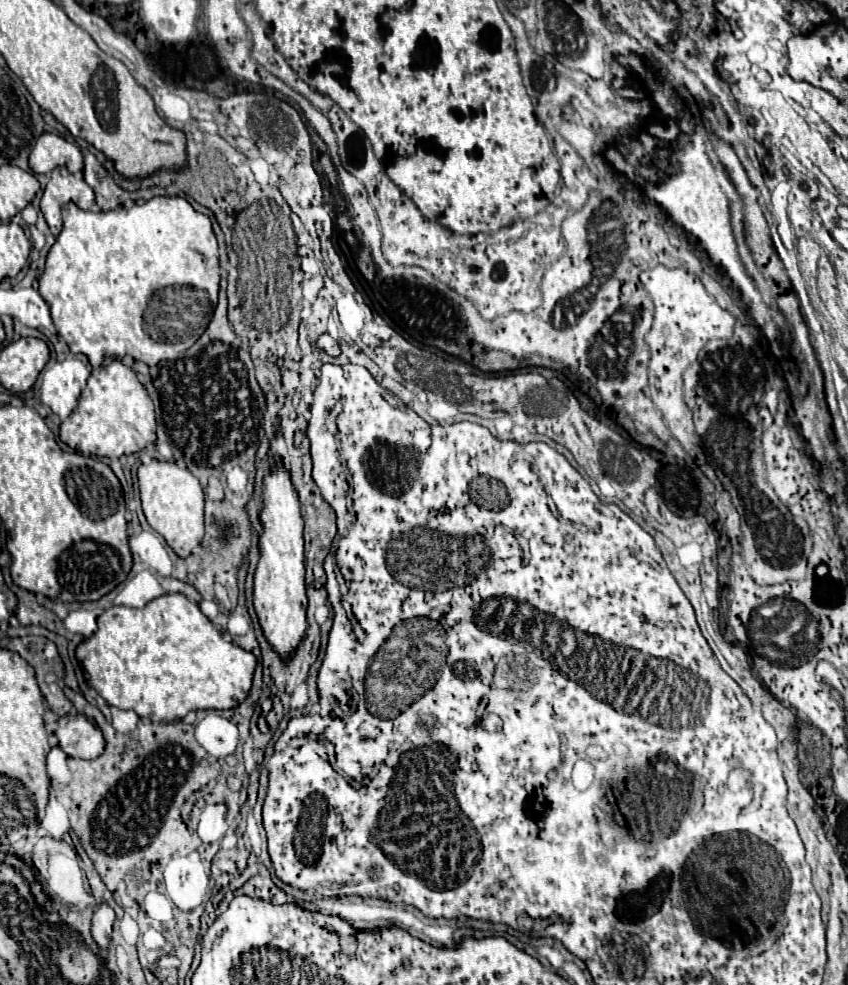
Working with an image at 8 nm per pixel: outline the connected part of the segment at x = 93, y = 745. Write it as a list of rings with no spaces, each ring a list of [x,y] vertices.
[[[81,713],[61,717],[55,737],[59,739],[59,747],[75,759],[97,759],[105,747],[99,727]]]

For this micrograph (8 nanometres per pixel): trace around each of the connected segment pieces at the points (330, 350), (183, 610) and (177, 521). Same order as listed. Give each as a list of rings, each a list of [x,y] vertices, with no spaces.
[[[323,333],[323,335],[317,339],[317,347],[319,347],[323,353],[331,355],[331,357],[339,357],[339,355],[341,355],[339,343],[337,343],[329,333]]]
[[[169,593],[169,595],[161,595],[157,599],[153,599],[151,603],[147,603],[145,607],[141,609],[133,609],[133,607],[111,607],[111,609],[105,609],[99,617],[97,617],[97,625],[99,629],[93,633],[93,637],[85,639],[79,643],[77,651],[75,651],[75,657],[79,659],[79,663],[83,665],[83,669],[87,671],[89,675],[89,685],[113,707],[117,709],[131,709],[135,711],[141,719],[151,719],[153,723],[171,723],[175,719],[183,719],[189,711],[197,711],[197,709],[233,709],[237,707],[249,693],[251,689],[251,681],[253,681],[253,671],[255,671],[255,665],[257,665],[257,659],[253,653],[249,651],[243,651],[239,645],[235,643],[227,643],[223,641],[223,635],[221,631],[217,631],[213,627],[213,623],[199,611],[197,603],[189,601],[185,595],[181,593]]]
[[[151,461],[149,465],[141,465],[137,471],[139,493],[143,503],[143,513],[147,523],[165,537],[167,545],[179,555],[189,557],[191,551],[201,543],[205,527],[203,527],[203,489],[197,477],[187,471],[179,469],[171,461]]]

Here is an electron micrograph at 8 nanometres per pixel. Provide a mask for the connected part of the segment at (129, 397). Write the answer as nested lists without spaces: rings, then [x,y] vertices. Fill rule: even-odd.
[[[113,361],[107,367],[95,369],[87,381],[87,387],[81,391],[77,409],[61,423],[59,439],[81,455],[97,455],[117,459],[121,455],[131,455],[145,449],[147,443],[155,443],[155,407],[145,387],[139,383],[133,369],[125,367],[121,361]]]

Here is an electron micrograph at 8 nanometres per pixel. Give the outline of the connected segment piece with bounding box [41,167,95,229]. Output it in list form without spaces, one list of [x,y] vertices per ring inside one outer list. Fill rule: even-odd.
[[[57,167],[53,169],[53,175],[41,197],[41,211],[49,227],[61,229],[59,209],[69,201],[73,201],[79,209],[89,211],[95,203],[95,195],[93,189],[81,177],[71,175],[65,167]]]

